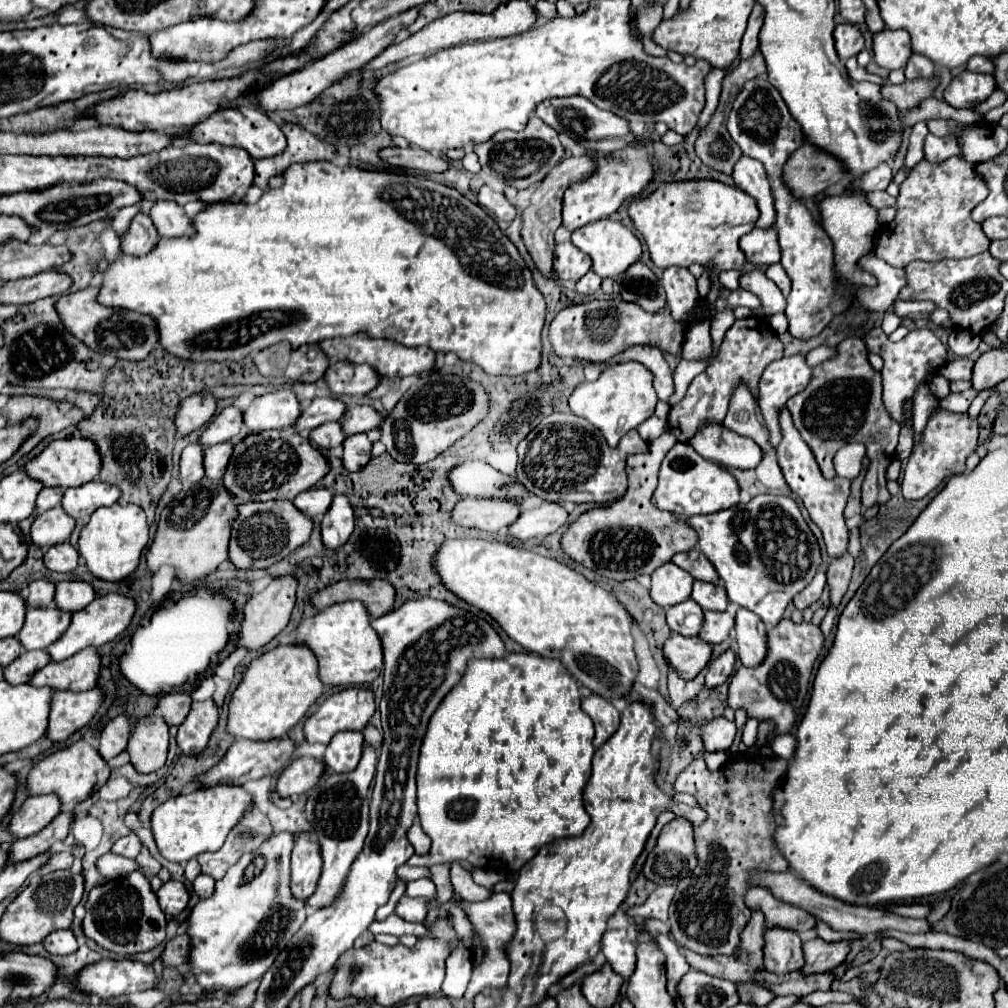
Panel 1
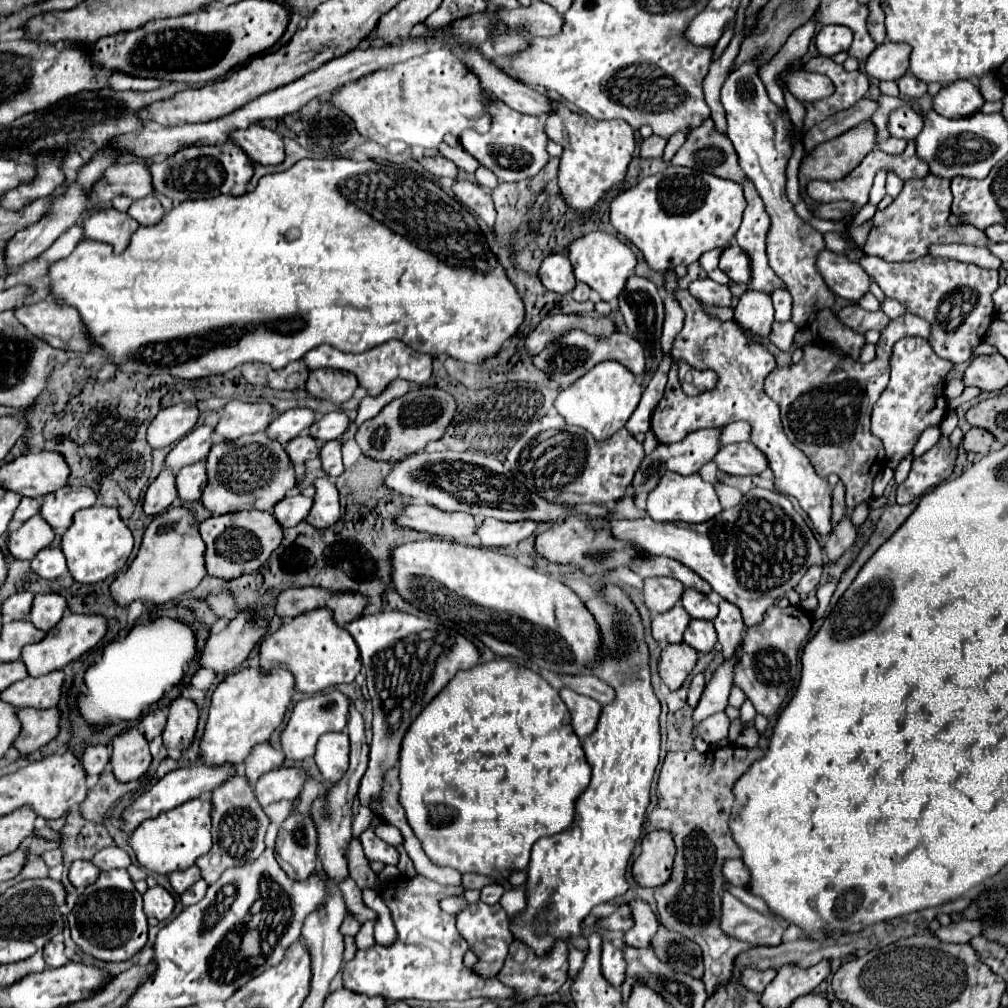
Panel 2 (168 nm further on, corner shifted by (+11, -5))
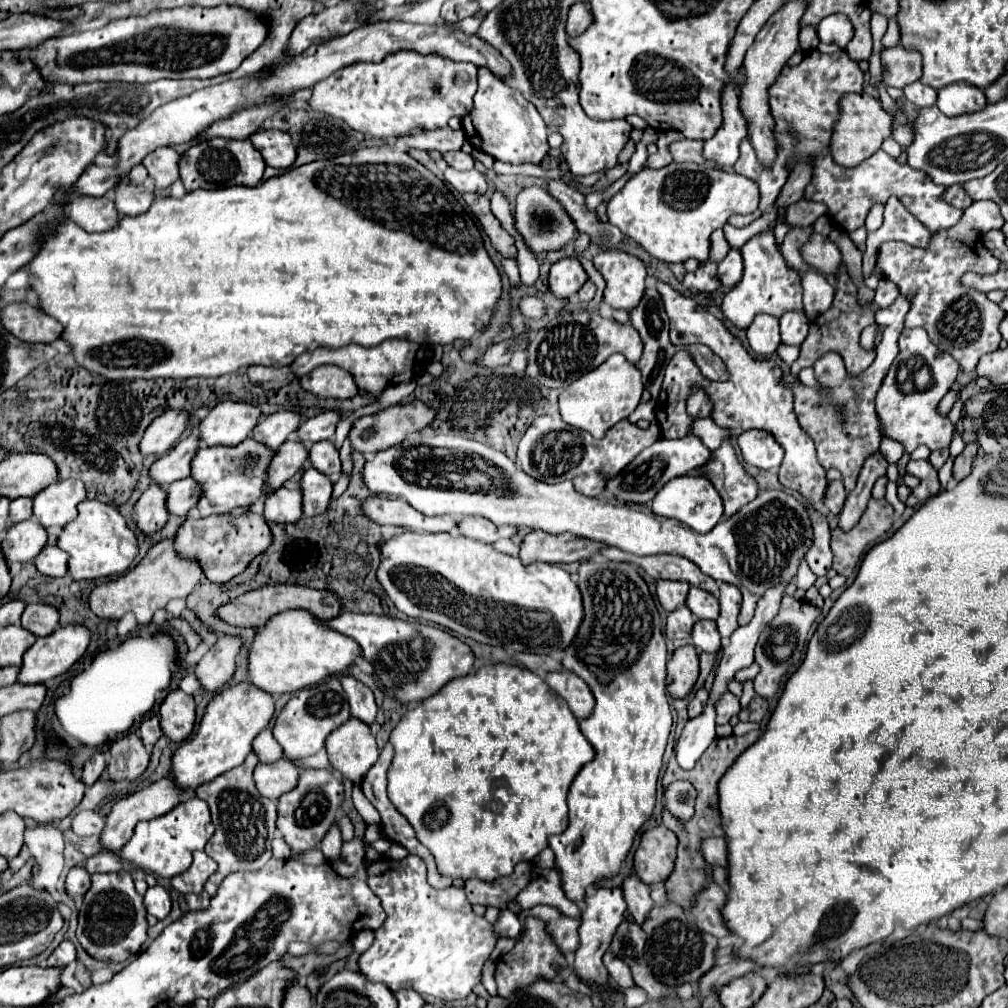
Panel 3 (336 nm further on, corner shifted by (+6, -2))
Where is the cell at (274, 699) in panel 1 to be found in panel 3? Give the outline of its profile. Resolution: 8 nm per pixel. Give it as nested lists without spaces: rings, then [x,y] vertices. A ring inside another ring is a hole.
[[[249,681],[231,685],[219,691],[207,705],[203,721],[193,739],[185,741],[173,755],[171,777],[183,789],[195,789],[197,785],[219,777],[221,773],[239,767],[251,753],[251,741],[269,725],[275,715],[275,701],[267,691],[253,687]]]

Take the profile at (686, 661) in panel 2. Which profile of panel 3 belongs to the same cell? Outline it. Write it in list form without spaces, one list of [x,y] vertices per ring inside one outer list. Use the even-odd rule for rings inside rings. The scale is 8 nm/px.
[[[693,645],[675,649],[667,663],[667,691],[675,699],[685,699],[699,675],[699,655]]]

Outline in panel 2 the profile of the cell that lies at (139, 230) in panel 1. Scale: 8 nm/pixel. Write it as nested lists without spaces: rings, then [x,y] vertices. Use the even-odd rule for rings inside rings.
[[[116,208],[94,210],[82,222],[84,238],[106,242],[114,246],[116,252],[122,252],[128,246],[130,236],[136,228],[138,228],[138,222],[130,218],[126,212],[118,212]]]

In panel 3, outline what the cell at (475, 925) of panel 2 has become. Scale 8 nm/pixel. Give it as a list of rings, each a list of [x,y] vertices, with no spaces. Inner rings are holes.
[[[501,909],[499,919],[493,925],[493,931],[497,937],[509,937],[509,939],[517,939],[521,933],[521,921],[519,917],[509,911],[509,909]]]

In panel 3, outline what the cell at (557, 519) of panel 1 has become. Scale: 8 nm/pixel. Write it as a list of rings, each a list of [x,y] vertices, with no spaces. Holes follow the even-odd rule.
[[[463,517],[459,521],[459,531],[469,539],[477,539],[483,543],[495,543],[497,539],[513,537],[517,533],[517,527],[513,527],[513,525],[497,527],[485,517]]]

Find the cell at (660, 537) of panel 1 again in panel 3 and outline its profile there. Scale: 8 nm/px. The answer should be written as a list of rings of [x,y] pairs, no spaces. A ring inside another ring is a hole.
[[[531,531],[521,545],[521,561],[533,563],[573,563],[591,559],[605,549],[605,543],[589,543],[589,539],[577,539],[577,535],[545,535],[545,531]]]

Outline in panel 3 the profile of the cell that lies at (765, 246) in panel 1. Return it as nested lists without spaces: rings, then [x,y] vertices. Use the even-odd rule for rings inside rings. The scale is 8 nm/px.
[[[729,249],[727,257],[719,263],[719,279],[721,279],[721,285],[727,285],[727,287],[733,287],[741,281],[741,271],[743,271],[743,263],[741,263],[741,253],[737,249]]]

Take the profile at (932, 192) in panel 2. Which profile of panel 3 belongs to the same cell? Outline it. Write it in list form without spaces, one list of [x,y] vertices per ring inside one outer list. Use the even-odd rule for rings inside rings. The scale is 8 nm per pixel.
[[[961,185],[945,189],[943,199],[945,199],[949,205],[953,205],[953,207],[969,207],[969,205],[973,203],[973,201],[969,199],[969,195],[963,191],[963,187],[961,187]]]

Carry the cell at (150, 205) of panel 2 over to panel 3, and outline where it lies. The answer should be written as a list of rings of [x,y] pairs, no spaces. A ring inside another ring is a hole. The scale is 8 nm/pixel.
[[[119,183],[115,187],[115,205],[121,215],[131,215],[131,217],[141,215],[151,207],[153,201],[155,201],[155,195],[143,185]]]

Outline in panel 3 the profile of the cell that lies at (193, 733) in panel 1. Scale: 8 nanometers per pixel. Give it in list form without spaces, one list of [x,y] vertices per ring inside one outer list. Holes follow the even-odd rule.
[[[181,689],[171,691],[161,705],[161,729],[173,743],[183,743],[195,725],[195,701]]]

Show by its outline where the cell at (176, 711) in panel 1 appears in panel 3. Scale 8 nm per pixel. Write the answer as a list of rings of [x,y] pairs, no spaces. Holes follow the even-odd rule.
[[[157,715],[145,719],[145,721],[141,723],[139,729],[141,729],[141,739],[143,739],[143,743],[145,743],[147,747],[153,747],[153,745],[157,743],[157,739],[163,735],[161,725],[159,725],[159,717],[157,717]]]

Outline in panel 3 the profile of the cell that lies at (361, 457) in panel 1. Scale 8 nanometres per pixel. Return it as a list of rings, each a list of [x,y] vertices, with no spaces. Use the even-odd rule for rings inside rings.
[[[321,441],[321,443],[313,443],[313,447],[309,449],[309,459],[313,463],[313,467],[325,475],[333,475],[333,473],[341,473],[341,459],[339,459],[339,451],[331,441]]]

